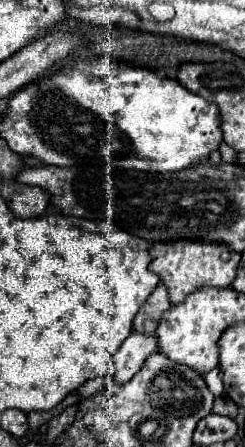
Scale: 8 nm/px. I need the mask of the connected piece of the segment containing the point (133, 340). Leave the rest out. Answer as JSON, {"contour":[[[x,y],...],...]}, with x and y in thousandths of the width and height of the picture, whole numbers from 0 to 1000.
{"contour":[[[539,743],[482,779],[482,787],[465,792],[465,819],[473,819],[473,837],[465,850],[473,855],[522,855],[596,810],[596,801],[637,783],[637,752],[596,752],[580,743]]]}

